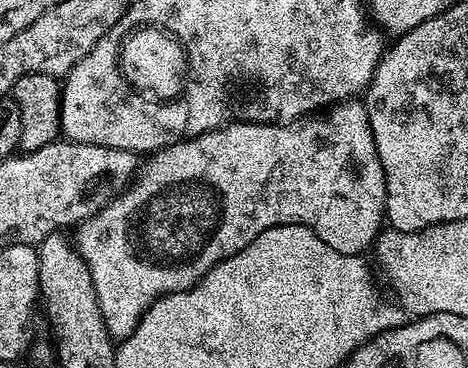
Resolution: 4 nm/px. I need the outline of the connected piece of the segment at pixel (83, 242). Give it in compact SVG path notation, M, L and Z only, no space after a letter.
M349 100L347 102L338 102L335 106L327 107L323 112L317 112L307 118L297 118L294 122L286 122L283 124L273 124L270 122L229 122L227 126L219 126L217 130L211 130L205 134L200 134L196 138L185 138L182 142L175 142L173 146L166 146L163 150L157 150L151 155L152 158L148 163L141 165L139 167L138 173L131 186L124 191L123 194L118 198L113 198L107 206L100 209L93 218L87 218L84 222L79 223L75 227L74 233L76 233L76 238L74 234L74 245L76 251L82 256L82 260L86 264L86 268L90 268L90 276L92 277L92 283L94 284L94 292L98 296L98 304L100 305L100 311L104 317L104 323L108 329L108 333L112 335L113 339L123 340L131 336L134 332L134 328L140 322L140 318L155 302L164 298L168 294L173 294L174 292L182 292L183 290L188 290L196 282L200 280L202 275L206 272L210 272L210 268L214 268L222 260L226 260L230 256L234 256L238 252L242 252L251 241L254 241L256 237L262 231L270 228L274 228L276 225L304 225L312 229L318 239L325 241L330 248L334 248L335 252L363 255L365 253L364 249L371 247L375 243L378 231L381 229L382 223L385 221L386 215L384 212L384 201L386 200L386 180L384 179L384 173L382 172L382 164L378 160L378 152L376 151L376 145L374 144L374 136L372 135L372 129L370 128L370 120L368 119L368 108L363 101L360 100Z

